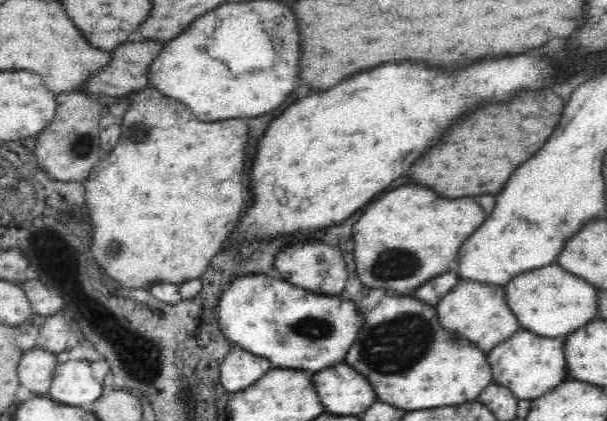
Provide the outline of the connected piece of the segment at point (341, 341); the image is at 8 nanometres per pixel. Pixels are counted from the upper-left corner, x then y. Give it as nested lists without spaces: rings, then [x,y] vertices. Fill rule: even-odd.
[[[246,274],[232,280],[218,300],[218,319],[223,336],[230,343],[236,342],[248,353],[266,358],[272,369],[312,372],[344,363],[365,322],[352,299],[312,293],[264,274]]]

